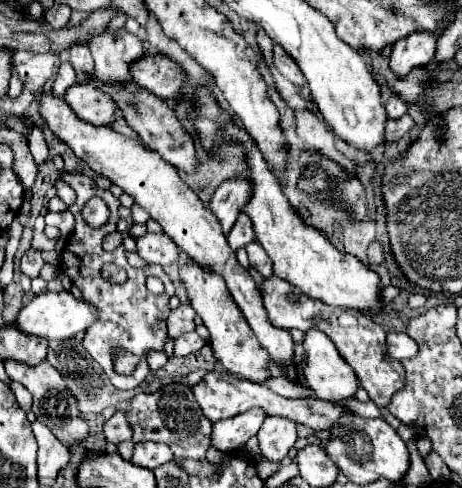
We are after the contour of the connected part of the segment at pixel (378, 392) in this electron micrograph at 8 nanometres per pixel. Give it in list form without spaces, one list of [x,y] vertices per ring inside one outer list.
[[[276,276],[266,278],[260,286],[260,296],[268,314],[268,320],[278,326],[278,328],[298,328],[302,332],[310,330],[312,326],[322,330],[330,340],[336,344],[340,356],[354,368],[360,386],[368,392],[370,400],[376,406],[388,406],[390,398],[404,388],[406,378],[404,378],[404,368],[398,360],[390,360],[386,356],[386,332],[382,330],[380,324],[376,324],[372,318],[362,316],[360,312],[350,312],[342,308],[326,308],[326,304],[318,304],[318,300],[306,300],[298,288],[292,284],[286,284],[284,280],[278,280]]]

